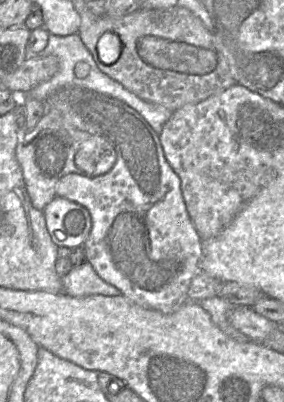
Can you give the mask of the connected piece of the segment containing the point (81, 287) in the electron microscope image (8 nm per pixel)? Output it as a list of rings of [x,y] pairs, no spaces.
[[[88,261],[78,267],[73,267],[61,279],[63,293],[68,296],[117,296],[121,294],[119,289],[104,281]]]

